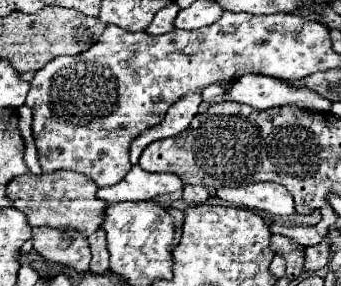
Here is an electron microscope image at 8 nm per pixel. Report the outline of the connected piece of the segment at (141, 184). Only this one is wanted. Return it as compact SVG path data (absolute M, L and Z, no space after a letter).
M139 165L131 167L131 173L113 187L101 187L97 197L107 203L121 203L121 201L149 201L163 193L173 193L183 189L181 177L173 173L147 173Z

